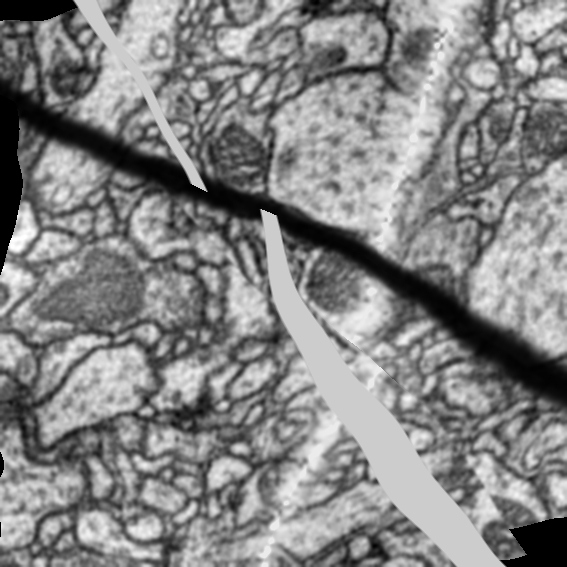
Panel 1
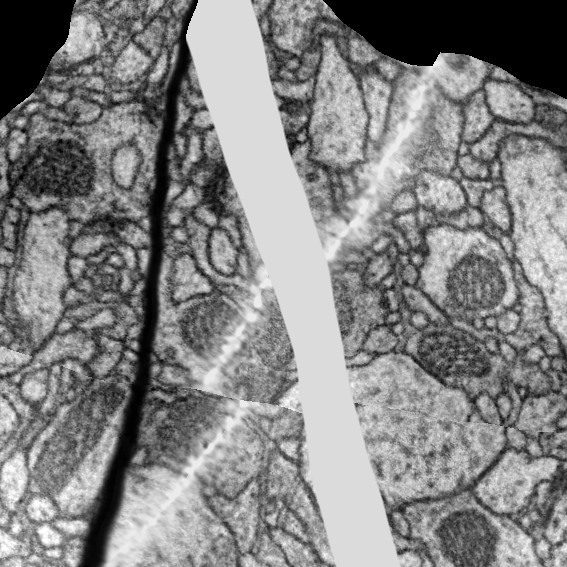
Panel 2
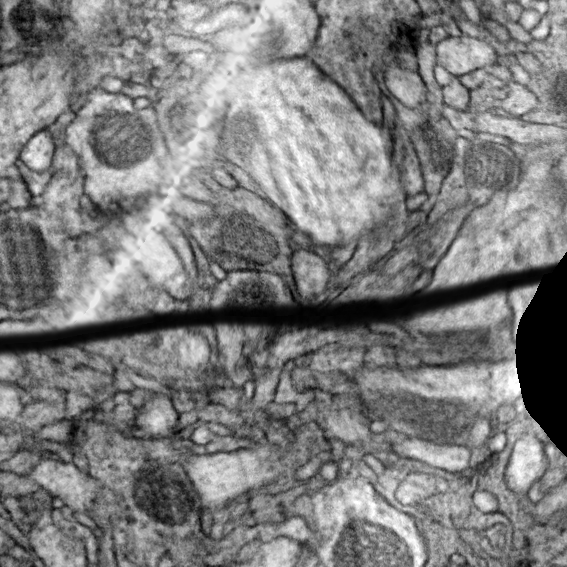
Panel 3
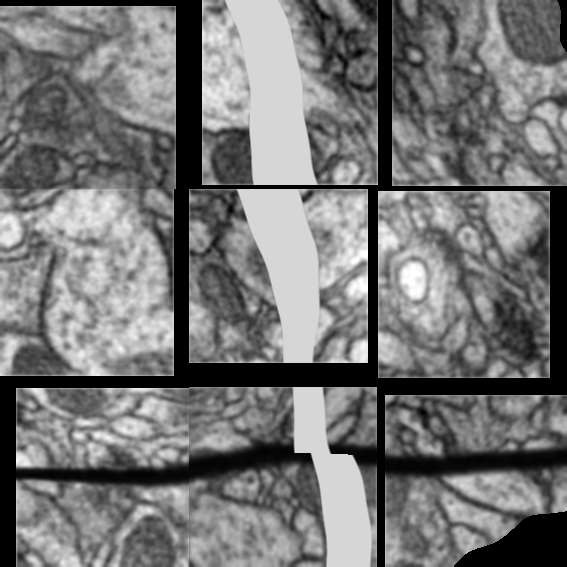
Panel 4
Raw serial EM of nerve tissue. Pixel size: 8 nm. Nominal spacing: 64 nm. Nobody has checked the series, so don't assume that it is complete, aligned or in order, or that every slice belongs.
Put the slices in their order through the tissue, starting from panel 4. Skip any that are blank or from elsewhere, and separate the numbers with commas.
4, 3, 1, 2

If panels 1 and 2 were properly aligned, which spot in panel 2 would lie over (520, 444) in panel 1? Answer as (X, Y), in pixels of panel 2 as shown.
(18, 390)

